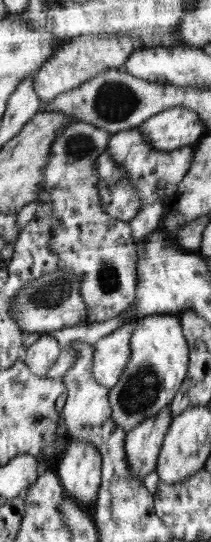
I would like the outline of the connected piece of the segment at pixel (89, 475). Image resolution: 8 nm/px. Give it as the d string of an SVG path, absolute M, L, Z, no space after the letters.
M69 437L66 453L59 458L56 473L66 493L91 514L102 486L103 458L99 448L85 439Z

